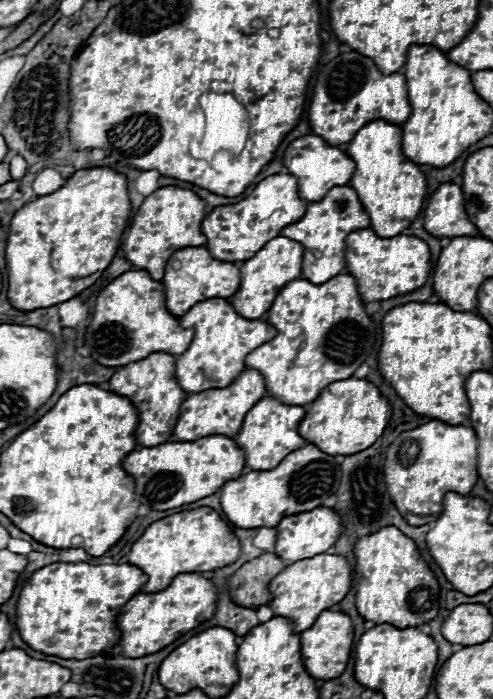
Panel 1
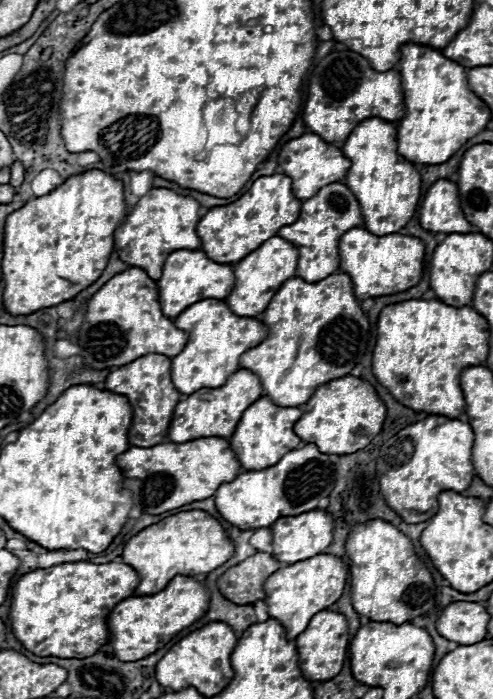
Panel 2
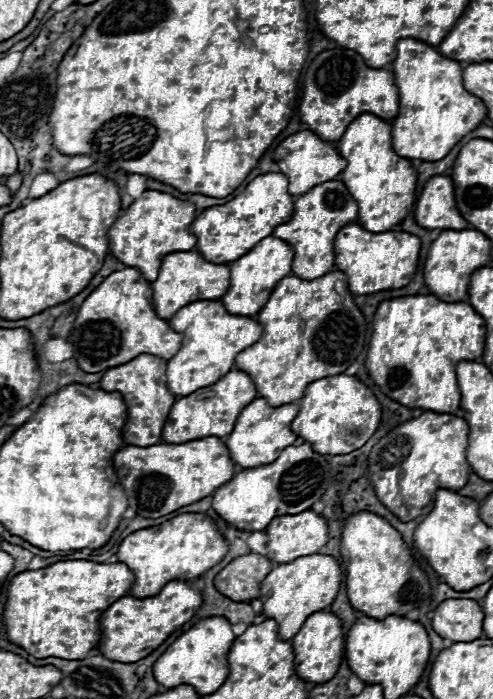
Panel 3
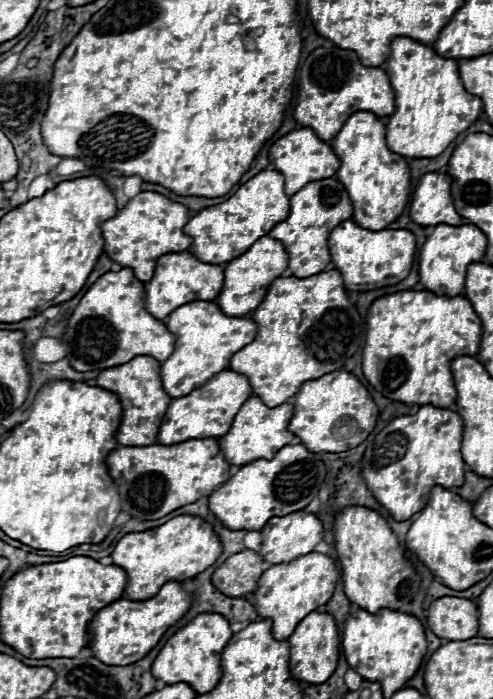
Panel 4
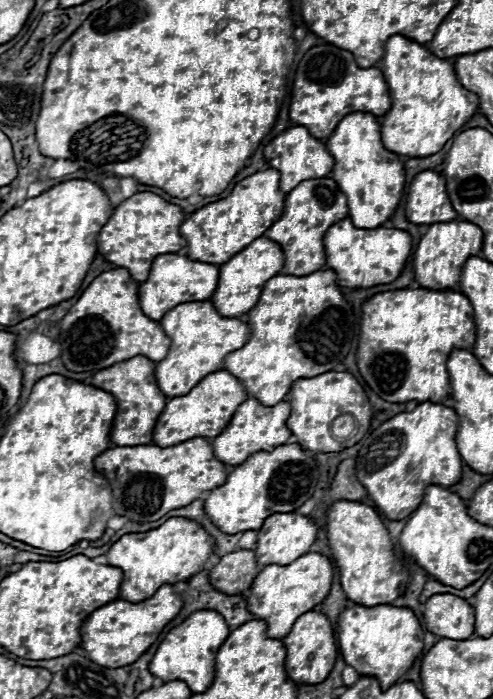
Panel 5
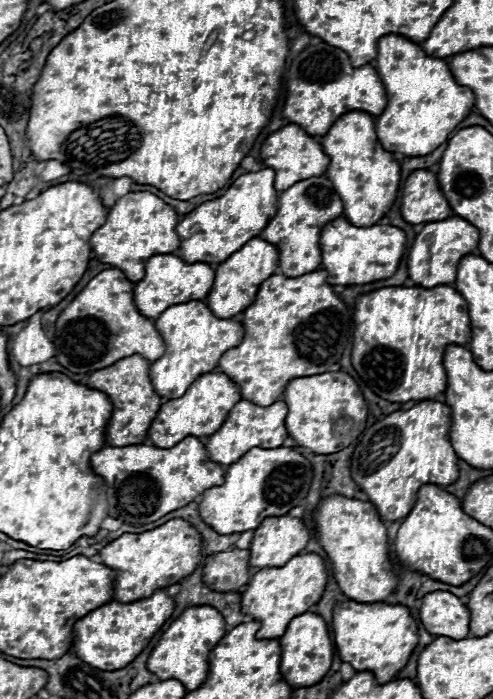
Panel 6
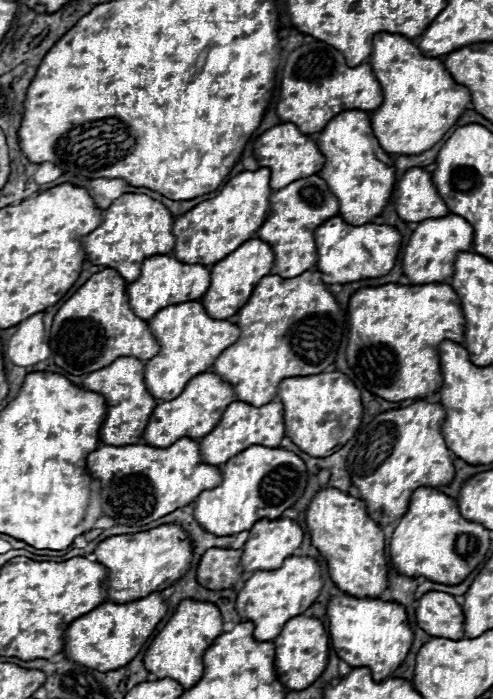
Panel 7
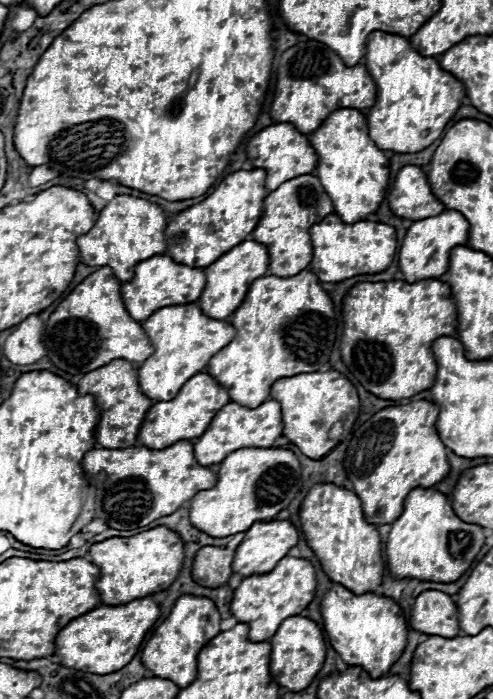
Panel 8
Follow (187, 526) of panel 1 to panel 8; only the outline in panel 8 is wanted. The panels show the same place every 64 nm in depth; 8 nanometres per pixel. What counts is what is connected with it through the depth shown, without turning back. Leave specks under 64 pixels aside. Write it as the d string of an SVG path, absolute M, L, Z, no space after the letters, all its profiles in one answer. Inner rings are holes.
M158 526L128 538L108 538L92 544L88 556L100 568L96 588L102 596L102 604L120 606L156 592L166 590L180 574L184 564L184 542L178 532Z

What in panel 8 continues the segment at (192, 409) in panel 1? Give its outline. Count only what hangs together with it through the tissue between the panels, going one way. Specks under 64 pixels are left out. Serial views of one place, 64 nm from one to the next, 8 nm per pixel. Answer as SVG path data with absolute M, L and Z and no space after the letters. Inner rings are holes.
M196 374L192 376L180 390L180 394L174 400L166 400L166 402L156 402L146 418L144 424L140 428L138 434L138 444L152 448L152 450L162 450L166 446L172 446L174 442L180 440L192 440L192 438L200 438L206 428L210 426L212 418L220 412L220 408L224 408L230 402L228 398L228 390L224 390L224 386L220 386L210 374Z

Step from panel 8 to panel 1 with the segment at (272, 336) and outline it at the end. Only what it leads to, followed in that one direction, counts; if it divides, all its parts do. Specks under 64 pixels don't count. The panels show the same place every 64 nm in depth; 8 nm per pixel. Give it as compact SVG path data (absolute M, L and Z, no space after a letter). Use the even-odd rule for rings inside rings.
M338 274L324 284L312 284L302 278L290 282L284 286L284 290L280 290L276 302L266 314L266 320L278 330L278 334L272 338L272 342L266 342L248 354L246 368L258 370L266 380L268 392L272 392L272 396L284 404L304 406L308 402L314 402L328 384L352 378L352 374L376 348L376 328L366 314L364 302L358 294L358 282L350 274Z

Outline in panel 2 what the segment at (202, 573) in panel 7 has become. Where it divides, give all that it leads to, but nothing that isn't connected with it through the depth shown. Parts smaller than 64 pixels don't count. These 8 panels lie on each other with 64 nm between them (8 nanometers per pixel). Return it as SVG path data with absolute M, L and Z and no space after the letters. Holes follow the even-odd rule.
M258 552L218 578L220 592L234 604L254 604L264 600L264 582L282 564L268 552Z

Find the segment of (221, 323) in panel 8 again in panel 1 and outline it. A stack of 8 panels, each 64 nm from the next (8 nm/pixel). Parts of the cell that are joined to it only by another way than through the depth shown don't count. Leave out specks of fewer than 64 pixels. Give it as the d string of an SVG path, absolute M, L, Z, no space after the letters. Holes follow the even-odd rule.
M224 298L198 302L184 316L180 316L180 322L184 328L194 330L194 340L190 348L176 358L176 378L188 394L230 386L246 370L244 358L278 334L278 330L268 322L248 320L240 316L234 306Z

